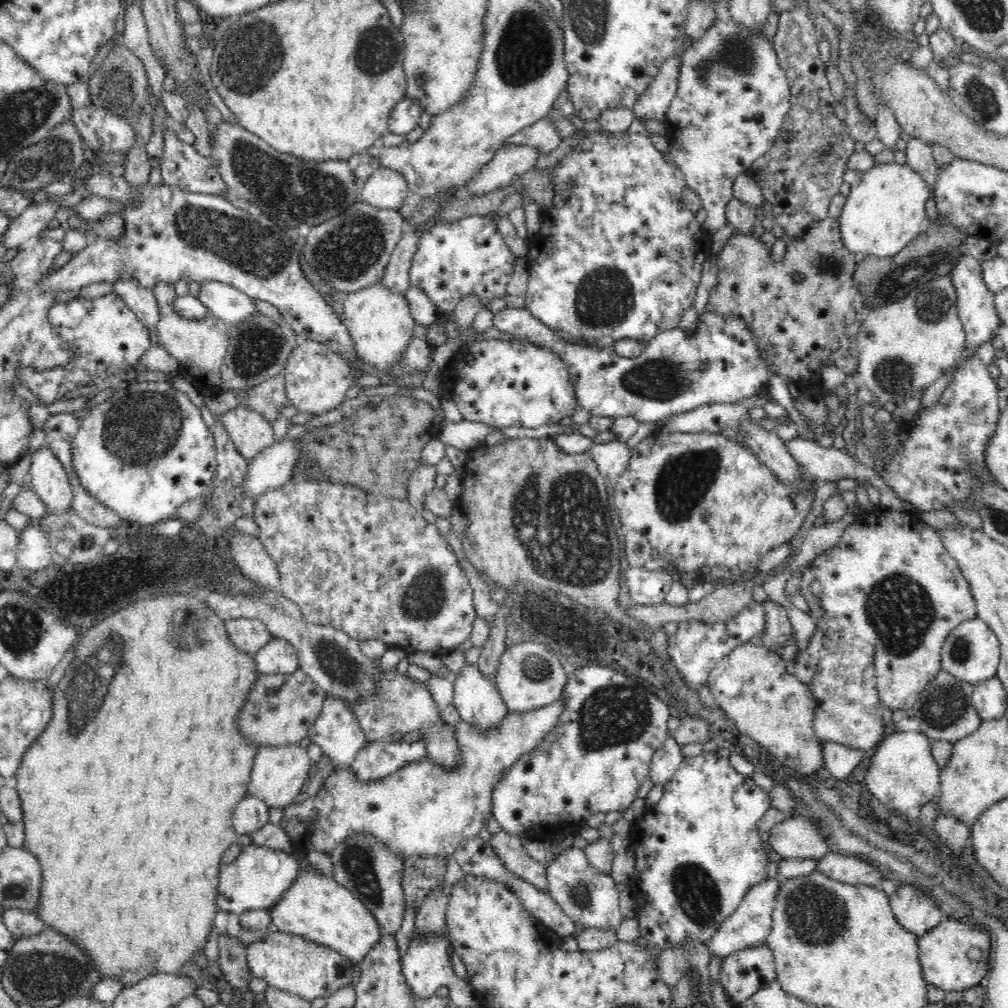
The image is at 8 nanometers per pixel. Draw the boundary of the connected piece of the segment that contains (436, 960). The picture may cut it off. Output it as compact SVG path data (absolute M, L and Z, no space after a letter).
M416 936L409 940L408 950L401 958L402 975L407 987L419 998L430 998L438 988L450 986L456 978L448 953L451 941L442 936Z

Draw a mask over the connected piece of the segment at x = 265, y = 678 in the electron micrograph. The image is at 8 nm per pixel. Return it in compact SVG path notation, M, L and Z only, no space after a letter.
M302 669L292 674L260 673L254 681L254 688L238 714L238 729L246 742L263 746L288 746L299 744L308 737L309 731L321 714L327 691L316 683Z

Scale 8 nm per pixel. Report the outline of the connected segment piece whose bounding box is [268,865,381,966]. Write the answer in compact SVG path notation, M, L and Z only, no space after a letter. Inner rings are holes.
M300 865L295 882L268 911L278 931L297 934L327 946L350 959L354 966L364 962L364 955L381 937L376 917L364 903L333 878L320 876L314 866L306 869L306 865Z

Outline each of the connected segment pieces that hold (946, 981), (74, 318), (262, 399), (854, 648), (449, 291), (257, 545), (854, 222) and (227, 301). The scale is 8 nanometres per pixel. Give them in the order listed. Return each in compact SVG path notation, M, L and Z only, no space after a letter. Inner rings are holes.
M948 918L941 920L938 926L929 930L924 936L919 937L919 959L922 966L924 980L944 992L963 992L972 986L981 985L982 980L988 974L988 954L990 954L990 935L981 926L974 926L970 922L962 922L958 918ZM970 948L980 948L981 957L977 961L968 959L966 955Z
M113 292L95 299L78 298L66 302L56 302L48 310L48 321L61 340L72 348L72 360L68 364L56 366L52 370L35 370L31 366L24 366L24 368L18 370L19 383L37 394L44 406L49 406L57 400L78 396L88 398L89 401L108 386L117 388L117 392L123 391L128 385L134 383L134 380L138 382L136 380L140 372L148 371L145 366L142 366L140 359L151 346L150 336L148 335L150 332L144 326L144 323L140 322L134 311L128 308L128 305L118 293Z
M276 373L259 385L251 386L240 404L252 407L272 424L278 417L282 417L278 411L280 406L292 405L286 394L285 374Z
M850 636L850 644L840 644L840 658L822 658L819 672L808 684L817 700L814 729L821 742L837 742L864 752L880 743L886 731L882 710L885 706L876 689L873 655L874 646Z
M489 213L441 223L430 228L421 238L418 250L412 257L410 287L425 292L429 299L435 302L439 316L453 313L460 300L468 294L474 296L477 294L485 308L488 307L491 300L506 294L506 288L514 273L514 262L516 262L517 256L513 254L514 248L510 248L504 243L497 226L497 218L495 213Z
M238 530L231 537L230 544L231 556L244 576L247 576L258 586L278 590L280 586L278 565L258 536L251 537Z
M882 163L863 171L858 185L851 186L842 214L837 219L844 247L856 256L861 254L878 259L898 254L920 235L920 224L926 218L926 200L931 196L927 182L907 163Z
M209 281L201 284L199 299L214 316L229 325L240 324L252 318L256 312L254 299L222 282Z

